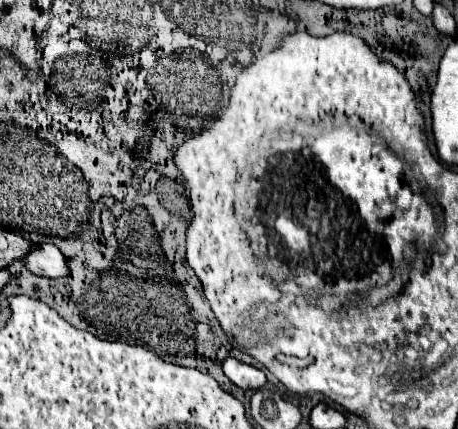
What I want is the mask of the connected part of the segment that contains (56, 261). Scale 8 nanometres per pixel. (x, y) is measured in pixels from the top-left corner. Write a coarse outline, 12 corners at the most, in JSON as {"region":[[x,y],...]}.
{"region":[[45,243],[25,259],[43,277],[65,277],[69,265],[59,247]]}

